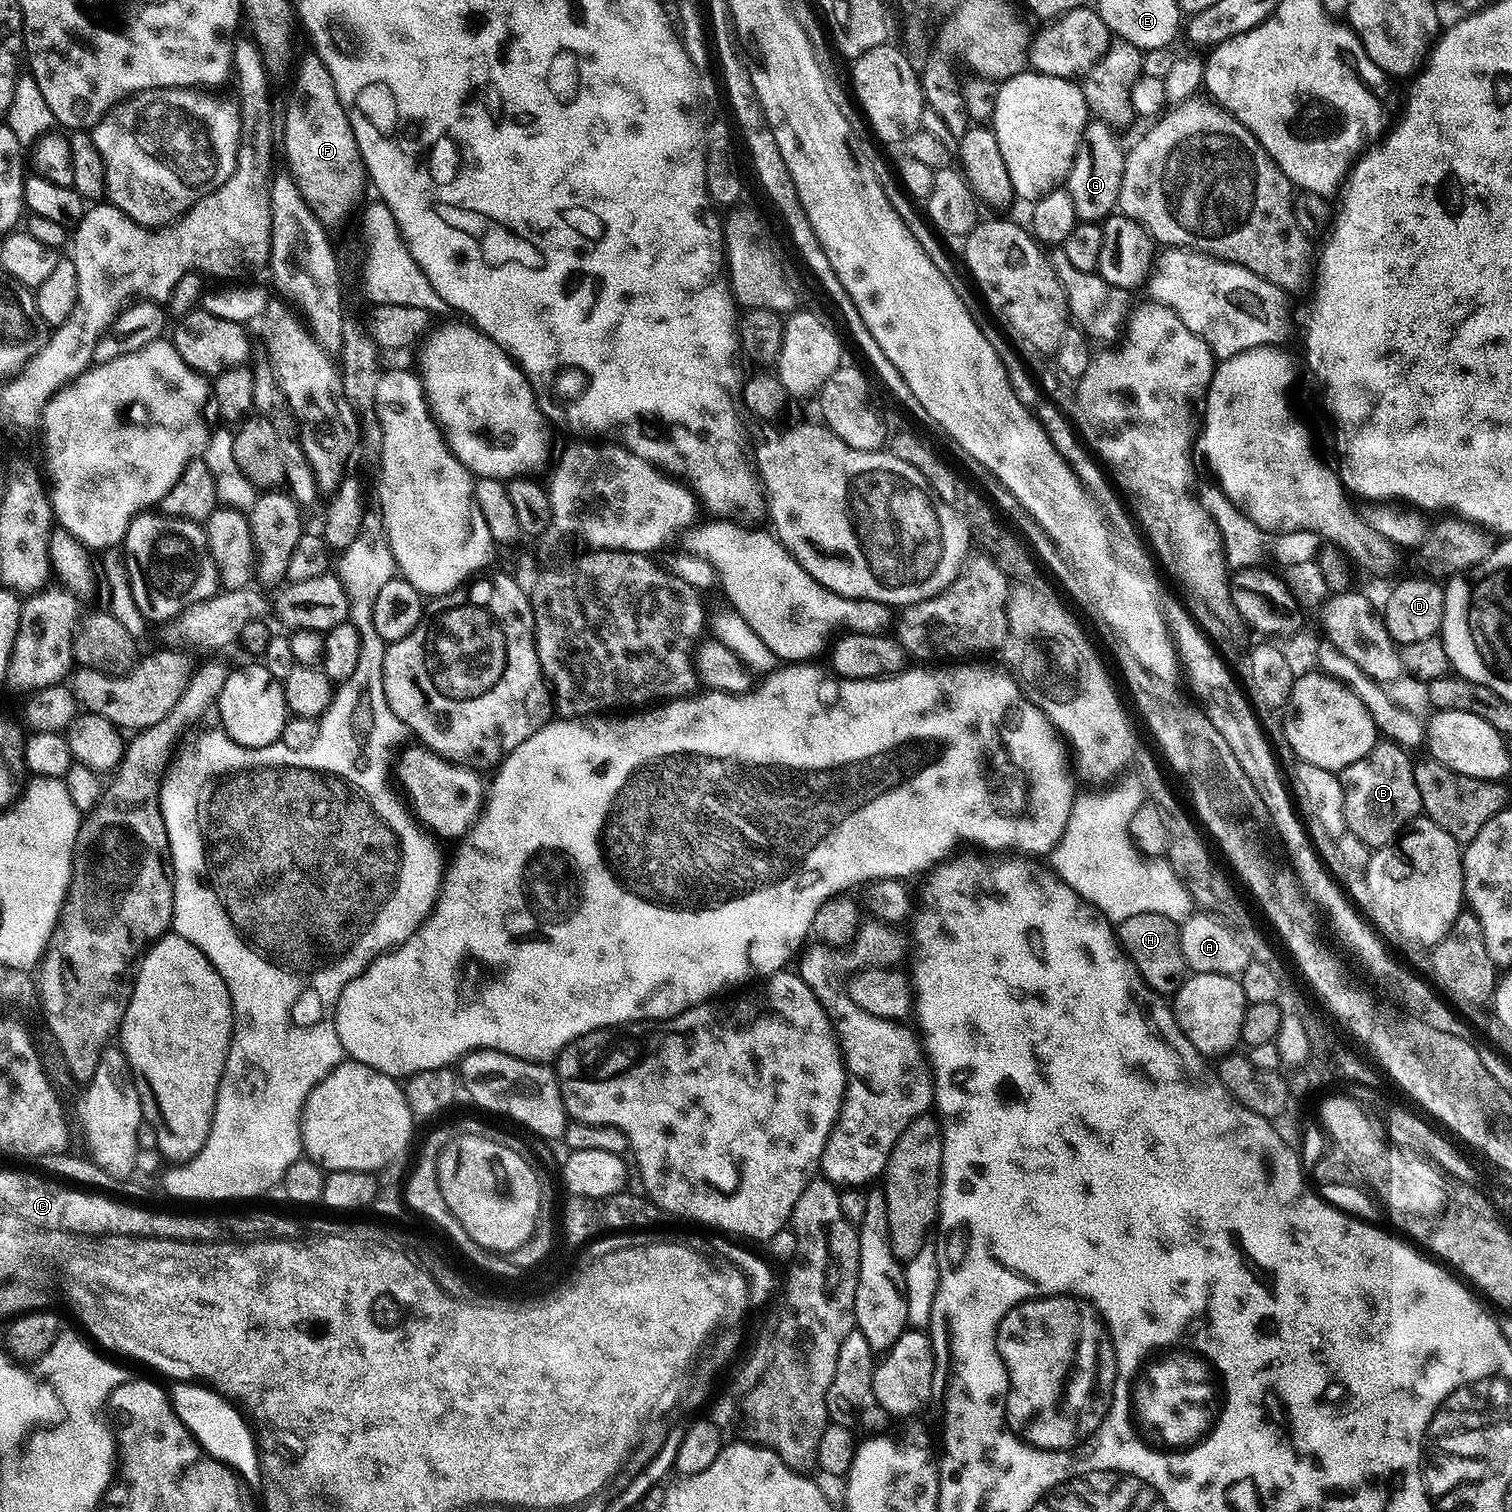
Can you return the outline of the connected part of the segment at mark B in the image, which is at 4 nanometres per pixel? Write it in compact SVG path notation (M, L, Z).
M1377 742L1375 746L1370 750L1370 754L1366 754L1366 758L1358 758L1358 762L1354 762L1350 766L1346 766L1342 771L1338 774L1340 778L1340 784L1344 787L1344 826L1345 829L1349 832L1353 832L1356 837L1363 842L1369 850L1375 850L1377 848L1381 848L1382 846L1386 846L1387 844L1392 843L1393 840L1396 839L1397 836L1400 835L1401 832L1407 829L1408 824L1417 819L1421 815L1422 809L1420 806L1420 795L1418 794L1418 786L1414 782L1414 770L1412 769L1412 765L1414 763L1413 757L1408 757L1409 753L1405 751L1401 745L1395 742Z

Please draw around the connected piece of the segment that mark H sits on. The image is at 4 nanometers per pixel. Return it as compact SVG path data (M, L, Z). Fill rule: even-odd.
M1137 914L1134 918L1119 921L1114 931L1120 947L1132 959L1138 974L1149 988L1168 998L1184 985L1190 969L1186 958L1182 958L1179 924L1162 914Z

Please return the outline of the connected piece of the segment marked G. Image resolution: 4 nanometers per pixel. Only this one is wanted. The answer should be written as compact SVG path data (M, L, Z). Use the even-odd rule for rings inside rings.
M1089 119L1084 138L1068 171L1066 190L1074 201L1076 219L1080 222L1103 222L1117 211L1122 190L1125 149L1116 141L1117 133L1098 119Z

